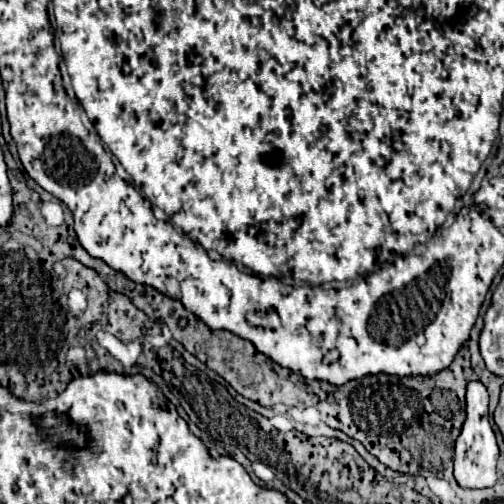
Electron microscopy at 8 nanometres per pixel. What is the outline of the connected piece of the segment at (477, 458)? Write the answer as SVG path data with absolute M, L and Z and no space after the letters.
M470 382L466 392L466 422L456 442L456 456L454 456L454 476L462 488L492 488L496 486L500 472L498 472L498 444L488 422L488 392L482 382Z

